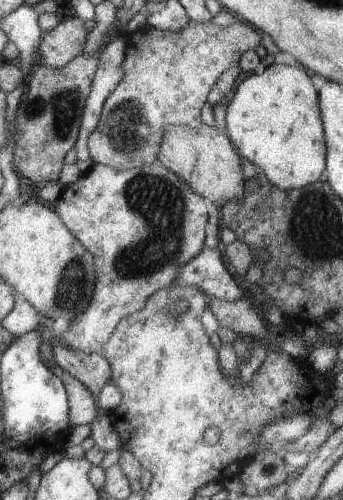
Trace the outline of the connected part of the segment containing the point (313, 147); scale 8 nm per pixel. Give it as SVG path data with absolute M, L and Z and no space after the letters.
M273 63L262 74L252 74L240 82L227 107L224 131L228 132L228 138L241 158L256 164L258 170L279 189L291 191L322 180L327 148L319 94L312 85L311 75L307 70L302 70L302 66Z

